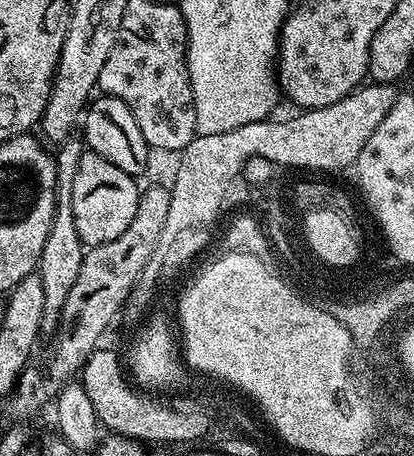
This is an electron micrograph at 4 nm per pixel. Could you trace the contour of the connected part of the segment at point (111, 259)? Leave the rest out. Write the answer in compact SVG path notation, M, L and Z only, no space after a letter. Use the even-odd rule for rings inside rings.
M159 185L152 189L144 188L139 194L137 215L133 215L133 223L117 235L117 239L109 239L109 243L92 245L84 252L81 271L77 271L77 283L69 290L65 305L59 316L59 327L54 334L55 354L51 357L51 377L62 382L72 375L78 374L87 363L90 353L100 348L103 332L111 325L111 320L119 313L119 308L127 301L131 288L140 284L143 269L149 263L157 243L161 239L161 231L165 227L165 219L169 215L170 192Z

